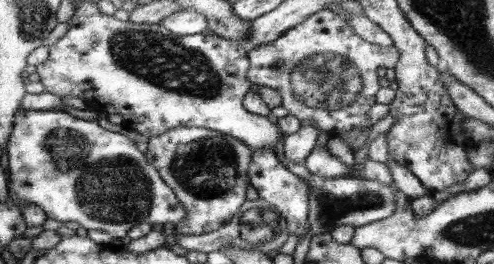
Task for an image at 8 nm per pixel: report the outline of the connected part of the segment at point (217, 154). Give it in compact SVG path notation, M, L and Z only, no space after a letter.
M175 127L163 135L154 135L149 137L148 148L145 153L148 161L160 173L160 177L172 187L176 193L177 199L187 209L184 220L175 225L175 230L184 235L201 235L215 232L216 229L223 227L231 221L231 218L239 207L245 201L245 189L249 187L249 179L247 179L247 167L249 167L249 159L251 159L251 149L236 137L225 135L205 129L203 127Z

